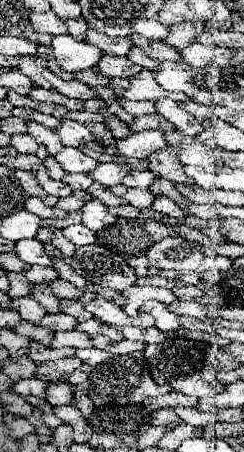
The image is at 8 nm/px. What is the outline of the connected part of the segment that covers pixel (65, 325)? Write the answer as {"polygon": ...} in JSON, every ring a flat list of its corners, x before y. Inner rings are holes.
{"polygon":[[59,312,59,314,47,314,47,316,43,316,37,324,39,326,45,326,45,328,51,328,53,332,61,332,61,330,75,328,77,326,77,318]]}

